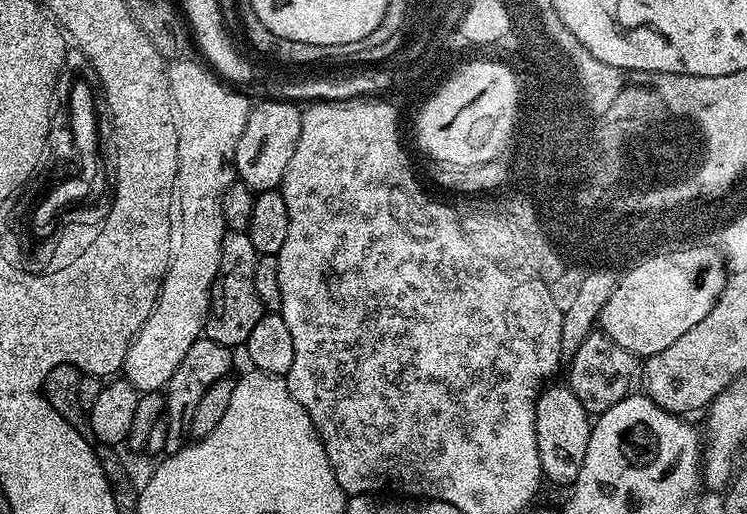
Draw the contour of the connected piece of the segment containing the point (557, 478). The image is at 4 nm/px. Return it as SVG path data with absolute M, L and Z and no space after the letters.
M549 383L536 399L534 430L538 438L538 454L544 471L543 479L571 486L575 484L578 474L582 470L582 462L586 462L586 446L590 442L590 430L594 420L584 409L582 402L578 402L578 398L574 398L567 383L556 383Z

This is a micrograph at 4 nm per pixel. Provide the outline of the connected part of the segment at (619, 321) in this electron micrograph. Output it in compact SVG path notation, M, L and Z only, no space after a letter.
M677 247L670 258L650 260L644 268L633 263L629 272L617 279L616 289L602 306L598 319L599 331L618 342L618 346L630 350L637 358L647 358L666 350L666 346L670 346L670 342L678 342L678 338L682 338L690 326L698 326L698 322L710 314L726 286L730 272L719 247L710 252L708 248L684 247Z

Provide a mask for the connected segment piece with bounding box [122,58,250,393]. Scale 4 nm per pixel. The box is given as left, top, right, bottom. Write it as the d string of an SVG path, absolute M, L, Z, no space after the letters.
M185 58L167 65L172 111L176 114L178 166L168 215L168 269L156 308L133 338L122 369L123 379L130 381L139 393L167 389L174 370L186 358L186 350L201 339L208 308L212 305L212 286L220 274L222 238L226 231L220 199L226 194L226 186L237 179L238 138L246 130L250 103L240 93L243 91L229 86L200 64Z

